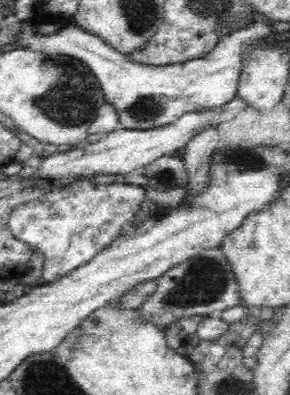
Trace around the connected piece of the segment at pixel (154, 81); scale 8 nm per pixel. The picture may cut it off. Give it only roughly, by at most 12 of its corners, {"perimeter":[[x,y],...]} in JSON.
{"perimeter":[[253,24],[184,63],[121,56],[79,25],[21,45],[85,65],[120,125],[164,125],[236,95],[239,43]]}

